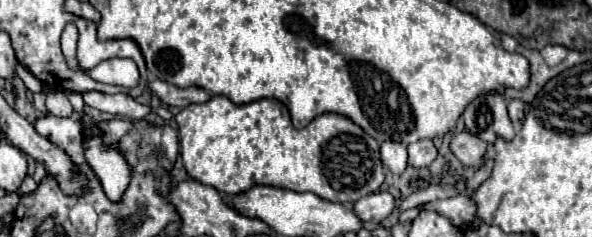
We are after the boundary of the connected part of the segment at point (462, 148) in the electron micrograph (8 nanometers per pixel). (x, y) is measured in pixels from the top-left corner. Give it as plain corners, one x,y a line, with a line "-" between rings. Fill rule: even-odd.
467,130
453,134
449,148
461,160
463,166
473,168
473,170
477,170
483,164
483,158
485,158
485,152
487,152
487,144
479,136
475,136

